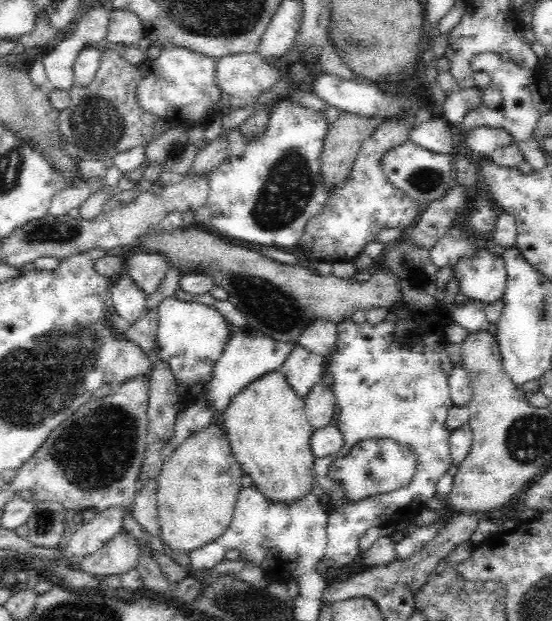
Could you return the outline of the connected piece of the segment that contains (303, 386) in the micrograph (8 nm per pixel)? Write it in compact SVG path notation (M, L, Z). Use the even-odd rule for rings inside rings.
M296 342L292 354L284 360L280 372L288 376L288 384L302 398L318 380L322 380L322 368L326 360L308 352L304 346Z

